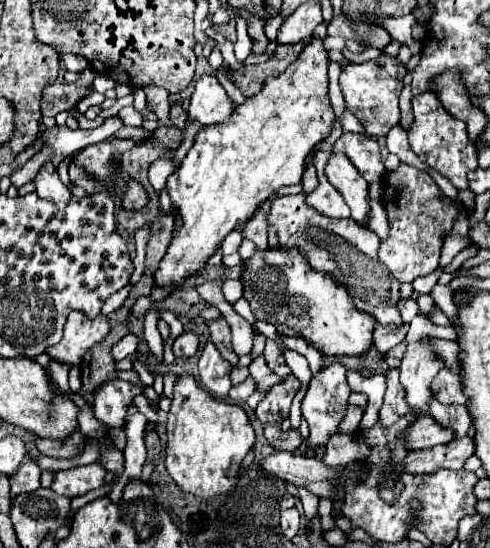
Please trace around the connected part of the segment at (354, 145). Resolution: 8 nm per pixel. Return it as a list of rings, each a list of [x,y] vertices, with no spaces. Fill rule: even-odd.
[[[342,133],[342,137],[334,143],[334,151],[346,153],[368,183],[382,181],[384,163],[374,137],[366,137],[364,133]]]

